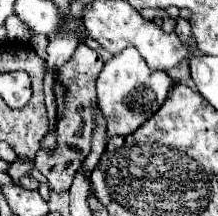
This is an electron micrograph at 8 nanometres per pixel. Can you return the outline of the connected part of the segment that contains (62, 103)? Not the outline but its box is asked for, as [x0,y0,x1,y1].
[36,45,104,193]

